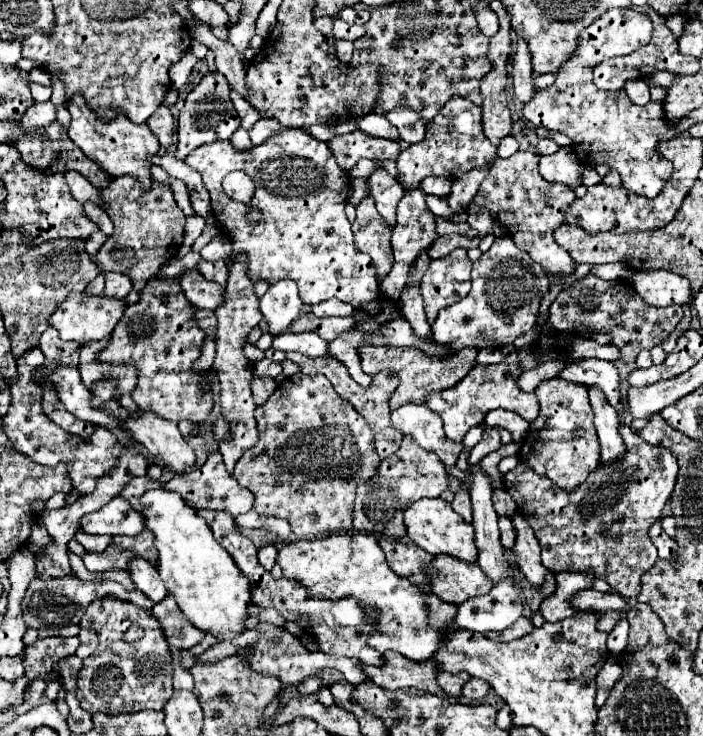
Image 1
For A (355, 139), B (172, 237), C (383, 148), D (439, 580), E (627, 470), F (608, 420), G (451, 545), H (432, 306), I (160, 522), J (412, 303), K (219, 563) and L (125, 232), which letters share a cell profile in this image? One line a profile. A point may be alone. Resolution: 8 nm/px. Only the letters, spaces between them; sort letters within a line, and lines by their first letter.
A C
B L
D
E
F
G
H
I K
J

